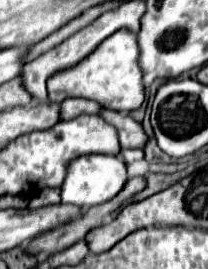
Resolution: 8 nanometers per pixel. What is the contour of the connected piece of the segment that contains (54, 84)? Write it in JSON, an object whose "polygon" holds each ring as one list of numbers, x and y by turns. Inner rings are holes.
{"polygon":[[120,29,104,39,104,43,100,43,100,47,80,63,80,67,72,67,72,71,62,71,52,77,48,81,48,97,54,103,60,103,66,97,84,97,98,101,106,109,134,111,144,103,144,83,138,57,138,35,130,29]]}

